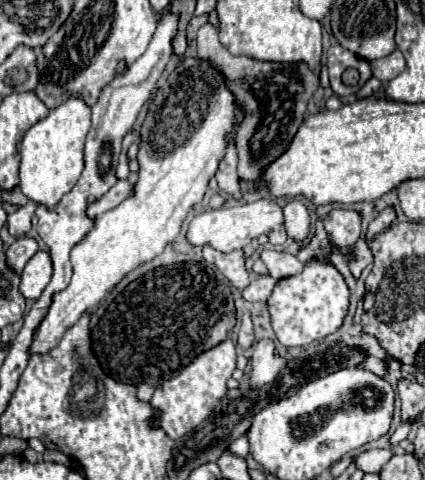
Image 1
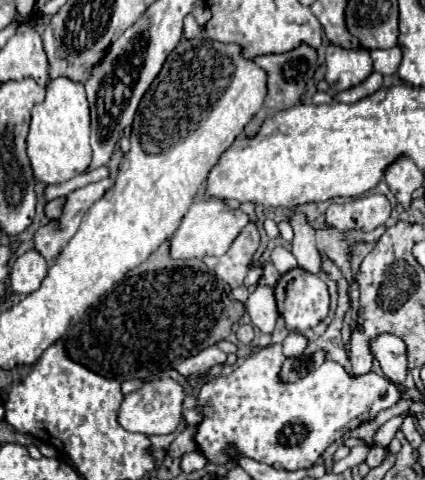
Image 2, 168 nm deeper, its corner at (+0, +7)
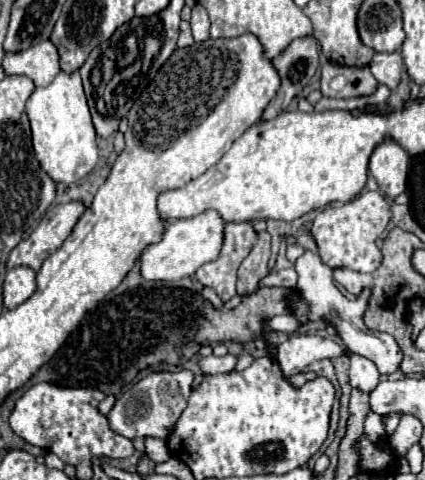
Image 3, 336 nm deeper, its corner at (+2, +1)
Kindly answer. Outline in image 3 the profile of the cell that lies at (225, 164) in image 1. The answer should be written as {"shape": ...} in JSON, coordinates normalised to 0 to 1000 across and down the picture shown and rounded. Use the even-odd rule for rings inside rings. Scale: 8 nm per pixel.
{"shape":[[[612,481],[607,502],[598,506],[584,535],[560,560],[560,610],[593,610],[607,602],[607,585],[631,569],[635,535],[635,490]]]}

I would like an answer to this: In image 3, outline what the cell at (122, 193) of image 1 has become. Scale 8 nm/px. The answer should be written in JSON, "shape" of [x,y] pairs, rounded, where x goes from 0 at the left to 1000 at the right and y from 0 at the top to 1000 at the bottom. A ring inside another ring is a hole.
{"shape":[[[165,419],[113,435],[94,469],[71,485],[71,494],[47,502],[42,515],[33,515],[33,523],[19,535],[19,556],[61,552],[89,565],[104,540],[136,515],[146,515],[146,506],[160,498],[193,444],[198,444],[193,419]]]}

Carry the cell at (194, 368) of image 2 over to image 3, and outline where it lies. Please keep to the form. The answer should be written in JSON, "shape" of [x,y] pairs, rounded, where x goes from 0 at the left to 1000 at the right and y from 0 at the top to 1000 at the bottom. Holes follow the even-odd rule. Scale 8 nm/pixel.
{"shape":[[[494,740],[494,744],[471,744],[466,748],[466,760],[471,760],[471,773],[480,781],[513,781],[513,777],[536,777],[551,769],[555,760],[555,744],[551,740],[532,740],[532,744],[508,744],[508,740]]]}

